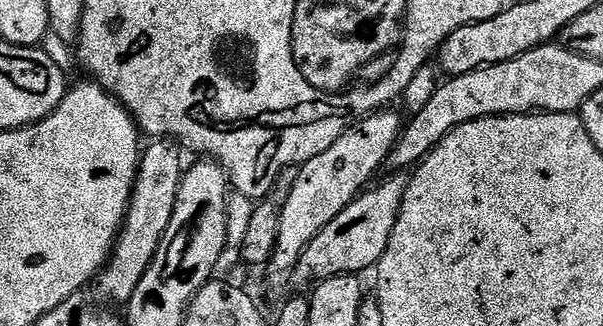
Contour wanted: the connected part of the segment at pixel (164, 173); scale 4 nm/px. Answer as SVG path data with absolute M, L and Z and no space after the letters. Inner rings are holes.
M158 139L149 145L144 149L141 165L138 166L133 194L129 200L129 210L125 215L125 225L114 243L113 252L105 269L101 271L95 284L105 299L121 304L129 302L135 288L139 286L147 268L153 262L162 234L167 230L171 216L174 215L178 188L183 177L184 164L181 160L183 152L172 139Z

